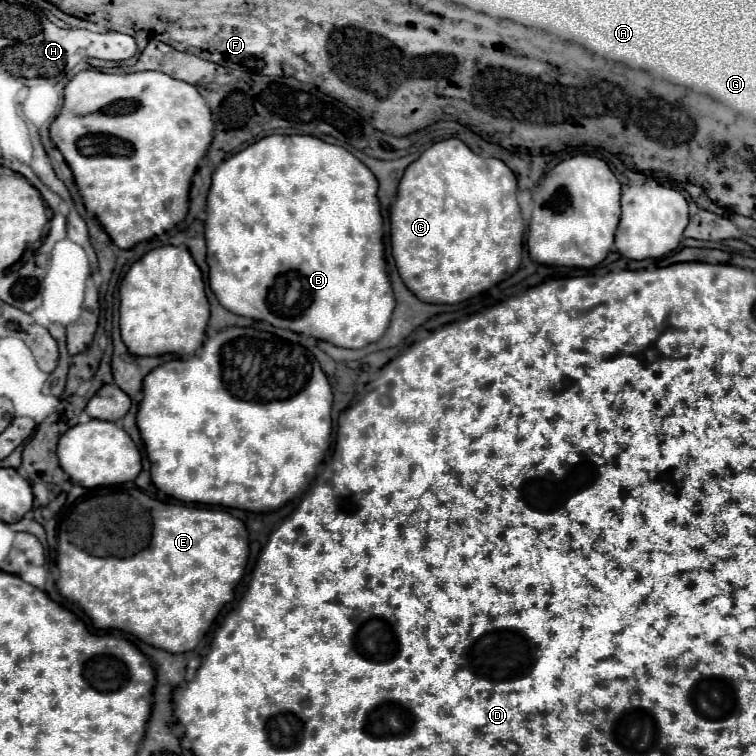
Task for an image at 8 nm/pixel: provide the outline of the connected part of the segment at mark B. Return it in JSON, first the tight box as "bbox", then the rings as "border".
{"bbox":[205,135,395,349],"border":[[[269,135],[261,141],[249,145],[247,149],[239,151],[237,155],[223,161],[213,171],[211,191],[207,195],[207,221],[205,221],[205,241],[207,241],[207,263],[209,263],[209,287],[217,295],[219,303],[243,317],[251,317],[257,321],[267,321],[273,327],[289,329],[293,333],[301,333],[307,337],[315,337],[321,341],[329,341],[337,347],[347,349],[361,349],[373,341],[377,341],[391,319],[395,297],[391,291],[391,283],[385,271],[385,257],[383,257],[383,217],[379,211],[377,199],[379,183],[375,175],[347,149],[339,145],[325,143],[311,135]]]}

